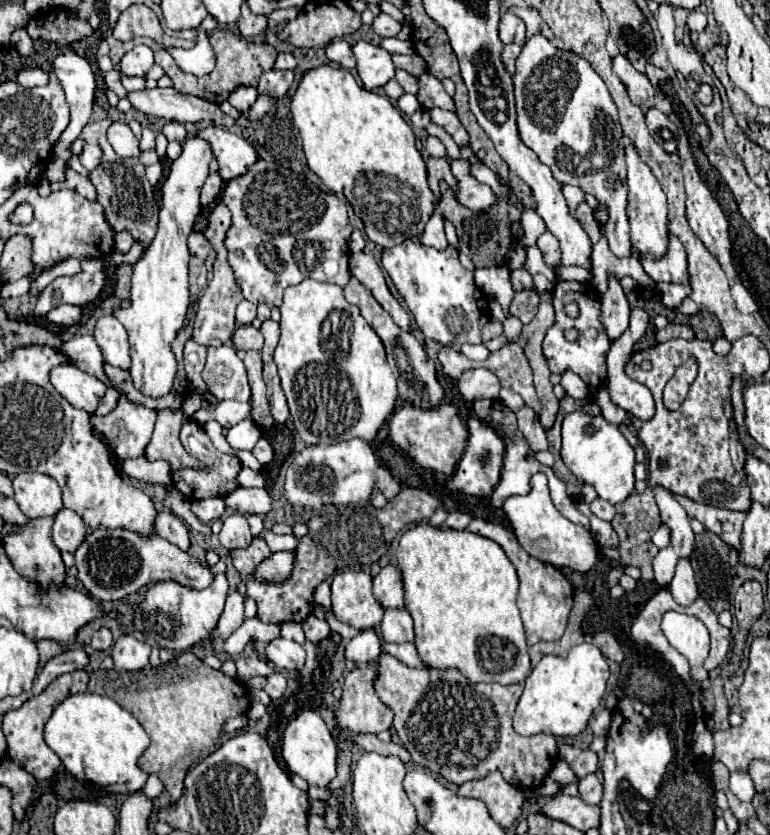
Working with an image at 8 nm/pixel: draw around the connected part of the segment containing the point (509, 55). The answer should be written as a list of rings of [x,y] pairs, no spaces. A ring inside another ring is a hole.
[[[507,44],[505,50],[503,50],[503,62],[505,62],[505,68],[513,74],[515,72],[515,60],[521,52],[521,44]]]

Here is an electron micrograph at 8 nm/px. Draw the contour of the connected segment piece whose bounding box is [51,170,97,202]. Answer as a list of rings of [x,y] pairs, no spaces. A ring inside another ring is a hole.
[[[65,170],[65,182],[51,184],[51,190],[61,190],[61,188],[71,188],[77,194],[85,196],[87,200],[93,200],[93,202],[97,200],[97,192],[95,192],[91,180],[81,176],[81,174],[77,174],[77,172],[73,172],[73,170]]]

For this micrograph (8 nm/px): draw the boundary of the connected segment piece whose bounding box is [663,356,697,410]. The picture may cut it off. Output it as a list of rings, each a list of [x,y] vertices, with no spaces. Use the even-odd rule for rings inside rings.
[[[693,356],[689,360],[685,360],[685,364],[681,364],[677,368],[677,372],[673,374],[673,378],[669,380],[669,384],[665,386],[663,392],[663,404],[667,410],[677,410],[679,404],[685,400],[691,382],[697,376],[697,360],[693,360]]]

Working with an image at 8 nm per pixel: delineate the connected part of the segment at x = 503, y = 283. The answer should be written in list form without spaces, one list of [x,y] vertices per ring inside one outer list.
[[[505,266],[501,268],[477,268],[475,270],[475,284],[485,294],[495,294],[503,310],[507,312],[511,300],[513,300],[513,288],[509,282],[509,270]]]

